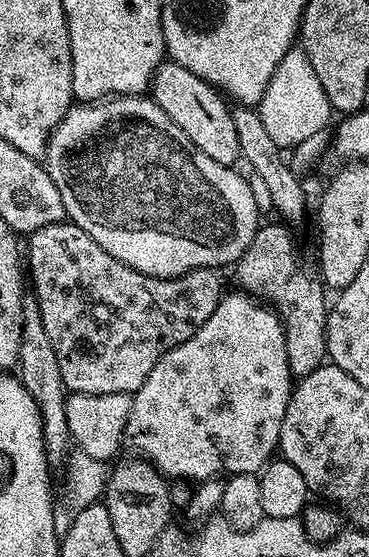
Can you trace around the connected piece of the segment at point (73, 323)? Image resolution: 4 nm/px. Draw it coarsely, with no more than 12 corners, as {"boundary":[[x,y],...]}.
{"boundary":[[81,226],[25,268],[68,393],[135,393],[217,310],[220,273],[153,278]]}

